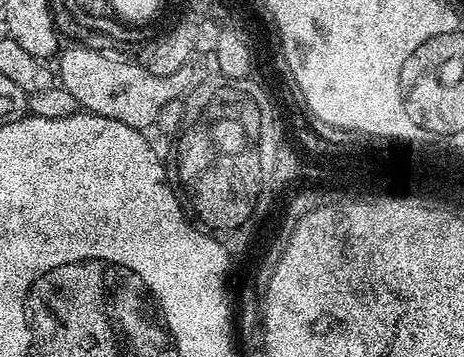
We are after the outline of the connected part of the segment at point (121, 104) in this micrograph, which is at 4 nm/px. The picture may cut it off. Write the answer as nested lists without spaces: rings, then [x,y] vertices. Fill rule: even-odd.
[[[74,44],[66,48],[57,54],[58,85],[64,86],[86,113],[121,120],[121,124],[129,124],[129,128],[134,130],[146,131],[154,127],[161,107],[169,104],[169,100],[183,98],[193,85],[190,65],[173,72],[173,76],[153,76],[138,61],[118,62],[118,57],[108,56],[101,50]]]

